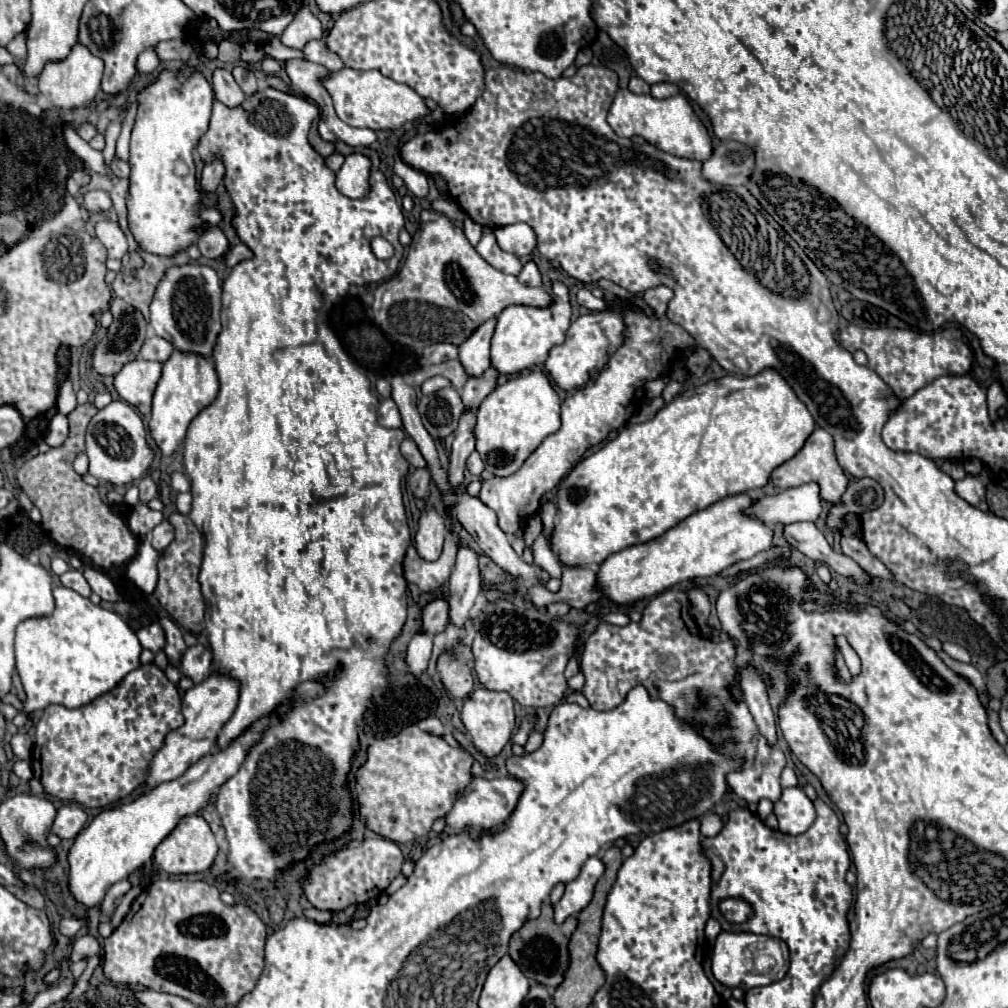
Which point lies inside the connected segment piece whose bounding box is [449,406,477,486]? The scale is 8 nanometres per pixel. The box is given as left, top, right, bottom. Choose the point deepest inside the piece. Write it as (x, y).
(464, 443)

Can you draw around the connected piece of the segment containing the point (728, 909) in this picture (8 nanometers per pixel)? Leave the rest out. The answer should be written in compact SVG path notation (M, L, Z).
M723 898L719 902L719 910L725 916L725 920L731 924L743 924L753 914L751 906L747 906L747 902L743 902L743 898Z

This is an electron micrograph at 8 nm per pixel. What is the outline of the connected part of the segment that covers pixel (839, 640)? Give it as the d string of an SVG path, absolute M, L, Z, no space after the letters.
M838 636L836 638L836 646L841 652L852 676L856 676L857 674L859 674L859 672L861 671L860 658L857 656L853 648L851 648L851 646L848 644L844 636Z

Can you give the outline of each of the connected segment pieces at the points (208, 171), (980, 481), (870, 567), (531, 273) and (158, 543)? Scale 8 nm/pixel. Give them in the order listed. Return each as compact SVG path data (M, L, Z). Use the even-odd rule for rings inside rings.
M215 160L215 162L211 162L211 164L205 164L203 174L201 174L201 182L199 182L201 190L203 190L205 194L215 192L217 186L221 184L221 180L223 180L223 174L225 174L225 168L223 168L223 164L221 164L219 160Z
M983 470L979 476L967 476L959 482L955 482L955 492L965 500L969 502L971 506L983 510L983 512L989 512L987 510L987 502L985 502L985 484L987 484L987 472Z
M843 536L841 542L839 542L839 546L841 546L841 552L843 552L845 556L853 558L853 560L855 560L865 572L869 572L871 576L885 578L885 580L893 578L891 572L887 570L887 566L885 566L881 560L877 560L877 558L867 550L867 544L865 544L861 538Z
M527 262L517 278L519 278L523 284L527 284L527 286L541 286L539 270L537 270L537 266L535 266L533 262Z
M163 520L163 522L161 522L159 526L155 526L153 532L151 532L151 544L153 544L153 548L159 550L159 552L163 552L163 550L171 544L173 538L175 538L175 532L173 532L173 526L171 526L169 520Z

